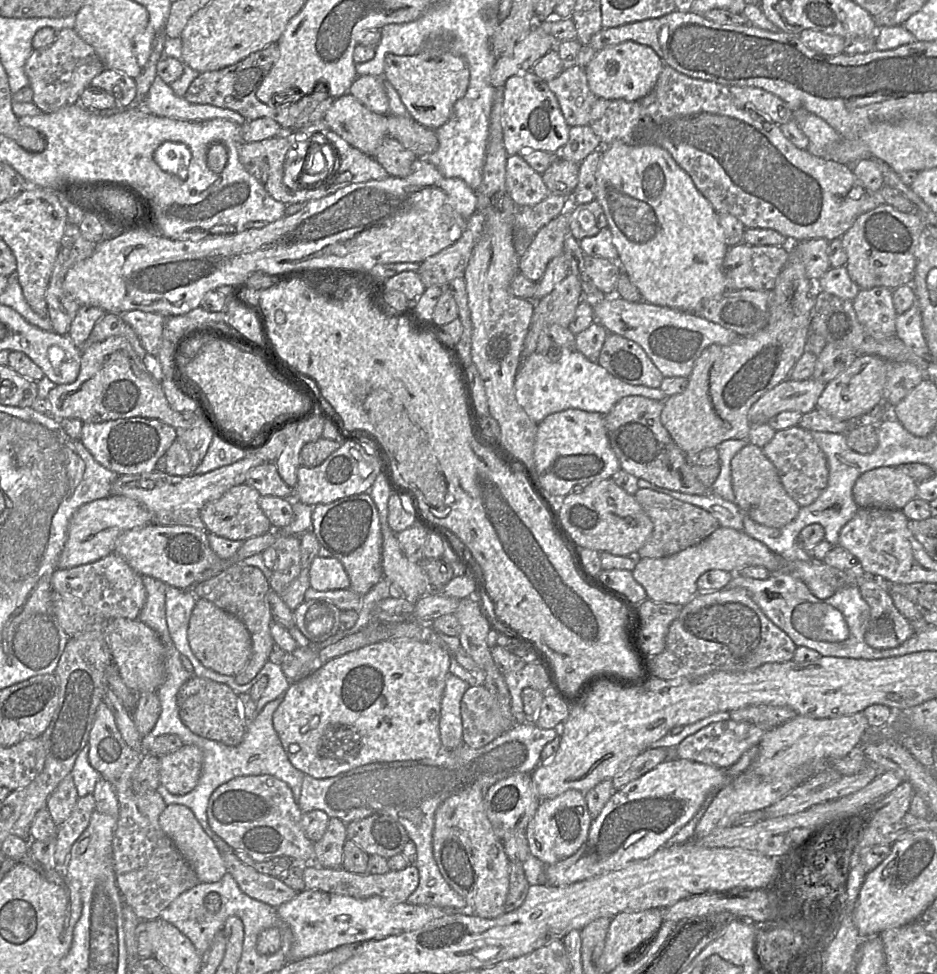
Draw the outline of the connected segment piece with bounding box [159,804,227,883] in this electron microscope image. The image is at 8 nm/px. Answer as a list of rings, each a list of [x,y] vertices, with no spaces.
[[[169,804],[159,816],[159,825],[177,850],[190,864],[200,882],[216,882],[227,873],[221,853],[203,830],[194,813],[184,805]]]

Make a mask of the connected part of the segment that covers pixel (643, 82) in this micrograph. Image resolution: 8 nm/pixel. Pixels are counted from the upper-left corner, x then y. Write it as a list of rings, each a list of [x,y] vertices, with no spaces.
[[[625,41],[596,52],[584,70],[588,86],[598,99],[636,101],[653,89],[663,66],[663,61],[652,48]]]

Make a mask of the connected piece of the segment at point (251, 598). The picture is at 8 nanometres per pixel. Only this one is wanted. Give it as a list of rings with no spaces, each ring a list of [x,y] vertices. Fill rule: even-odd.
[[[231,562],[226,569],[217,575],[198,582],[191,588],[192,593],[197,598],[206,599],[240,619],[250,633],[252,647],[249,661],[246,667],[235,676],[235,682],[239,685],[250,682],[257,675],[268,661],[269,653],[274,644],[270,633],[272,618],[267,601],[269,589],[269,581],[262,571],[242,562]]]

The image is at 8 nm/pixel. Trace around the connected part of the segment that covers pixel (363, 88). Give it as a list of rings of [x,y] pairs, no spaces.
[[[358,76],[352,83],[348,93],[370,111],[380,115],[390,114],[389,100],[381,77]]]

